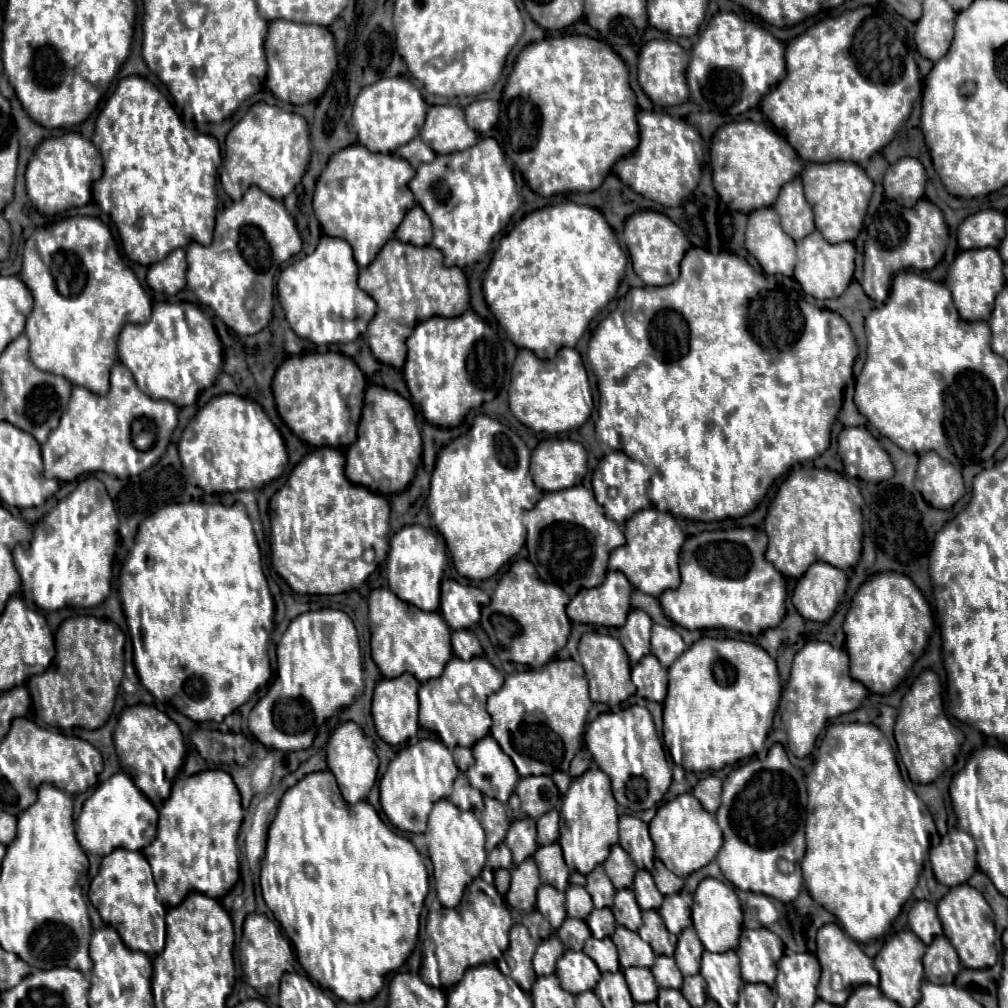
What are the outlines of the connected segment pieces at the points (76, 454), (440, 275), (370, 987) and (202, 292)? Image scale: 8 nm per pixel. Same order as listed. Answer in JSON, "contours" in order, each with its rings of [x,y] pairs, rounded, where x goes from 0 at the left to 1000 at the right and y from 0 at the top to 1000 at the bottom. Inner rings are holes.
{"contours":[[[[115,359],[109,369],[109,389],[105,393],[97,393],[85,387],[83,383],[73,383],[65,411],[60,415],[58,425],[48,433],[46,440],[42,440],[44,472],[62,478],[71,478],[83,468],[101,466],[115,474],[129,474],[131,468],[127,456],[137,456],[137,470],[147,466],[165,448],[165,442],[175,423],[177,405],[167,397],[151,397],[149,393],[145,393],[135,383],[131,369],[127,369],[127,365],[121,359]],[[139,413],[153,417],[155,421],[157,437],[145,448],[135,446],[129,433],[129,421]]],[[[393,236],[385,238],[375,250],[373,258],[357,268],[355,284],[375,302],[373,313],[365,321],[363,339],[373,357],[395,367],[401,363],[401,341],[413,319],[425,317],[429,313],[456,313],[466,306],[464,282],[456,266],[442,268],[440,254],[431,244],[415,246]]],[[[323,764],[323,766],[310,766],[310,768],[302,770],[294,780],[286,782],[284,788],[280,790],[274,812],[270,813],[268,823],[266,823],[266,839],[264,839],[264,849],[260,853],[258,879],[260,879],[260,889],[264,893],[264,899],[270,903],[272,911],[279,921],[282,921],[288,935],[292,937],[296,954],[304,962],[304,966],[310,972],[313,972],[319,980],[329,982],[341,994],[351,996],[351,994],[371,990],[379,982],[383,966],[397,960],[403,954],[403,950],[407,948],[409,938],[411,938],[416,927],[416,911],[421,899],[421,891],[425,887],[425,865],[423,865],[419,849],[415,847],[411,837],[405,831],[399,831],[393,825],[389,825],[377,813],[375,806],[365,796],[341,798],[341,792],[337,790],[337,784],[333,780],[333,772],[329,770],[329,766]]],[[[250,185],[246,187],[246,190],[238,200],[232,200],[228,206],[216,212],[212,240],[208,244],[190,240],[185,246],[187,286],[196,294],[196,298],[202,304],[208,304],[212,312],[218,317],[222,317],[222,321],[230,325],[234,331],[256,331],[260,325],[266,323],[270,315],[268,304],[271,303],[272,274],[278,268],[278,264],[298,248],[300,248],[298,232],[294,228],[292,216],[284,210],[282,202],[278,198],[270,198],[264,190],[258,190],[258,187]]]]}

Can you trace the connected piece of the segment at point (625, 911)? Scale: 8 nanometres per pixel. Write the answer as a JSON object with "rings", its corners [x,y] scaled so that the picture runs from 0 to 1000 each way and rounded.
{"rings":[[[625,881],[611,885],[607,907],[609,907],[611,915],[615,919],[621,919],[623,923],[633,923],[637,919],[637,903]]]}

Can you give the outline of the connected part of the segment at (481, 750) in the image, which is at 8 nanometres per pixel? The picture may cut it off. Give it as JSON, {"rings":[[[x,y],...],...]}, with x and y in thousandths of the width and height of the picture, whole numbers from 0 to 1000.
{"rings":[[[480,730],[480,734],[472,736],[468,746],[470,758],[462,766],[466,778],[478,788],[502,798],[516,774],[512,760],[508,754],[504,754],[504,750],[500,750],[498,742],[492,738],[492,734],[488,734],[488,730]]]}

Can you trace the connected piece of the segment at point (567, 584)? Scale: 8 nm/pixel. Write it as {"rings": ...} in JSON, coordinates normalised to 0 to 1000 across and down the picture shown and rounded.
{"rings":[[[567,482],[567,484],[554,486],[554,488],[542,488],[528,506],[520,508],[520,522],[524,526],[524,536],[522,536],[524,554],[532,562],[534,571],[540,577],[556,581],[563,591],[571,591],[577,583],[595,581],[603,565],[605,548],[621,540],[621,534],[615,522],[609,516],[603,516],[599,512],[595,500],[589,494],[589,488],[581,486],[579,482]]]}

